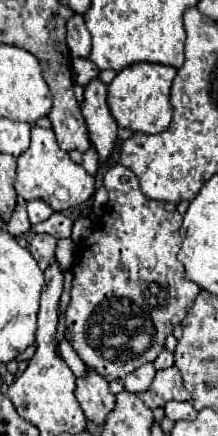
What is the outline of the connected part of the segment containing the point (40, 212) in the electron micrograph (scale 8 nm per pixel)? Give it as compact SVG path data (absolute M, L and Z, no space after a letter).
M31 200L27 202L27 212L29 212L31 224L39 224L39 222L45 222L53 214L53 208L45 204L43 200Z

